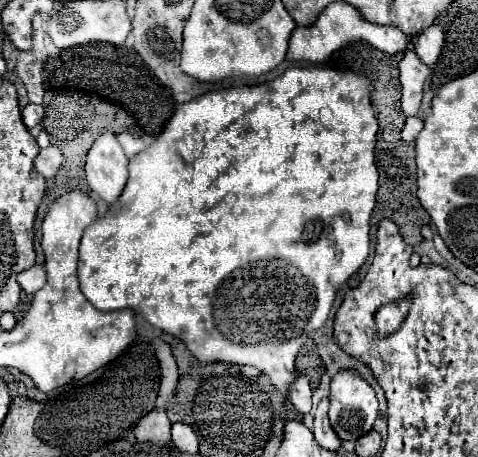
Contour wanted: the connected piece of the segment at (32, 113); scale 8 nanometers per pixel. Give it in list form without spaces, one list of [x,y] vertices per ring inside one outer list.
[[[32,103],[26,105],[22,109],[22,119],[24,119],[24,123],[26,123],[28,129],[34,127],[34,125],[40,125],[42,119],[44,119],[44,107],[42,105],[32,105]]]

